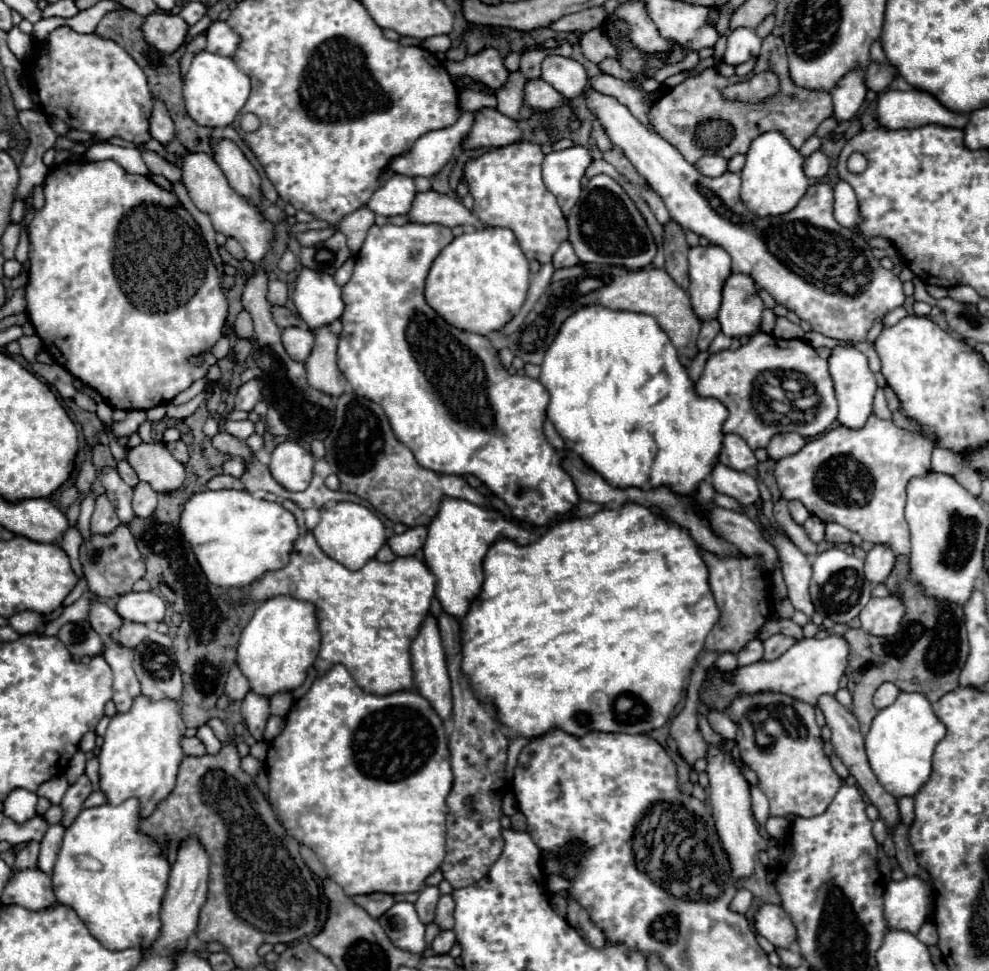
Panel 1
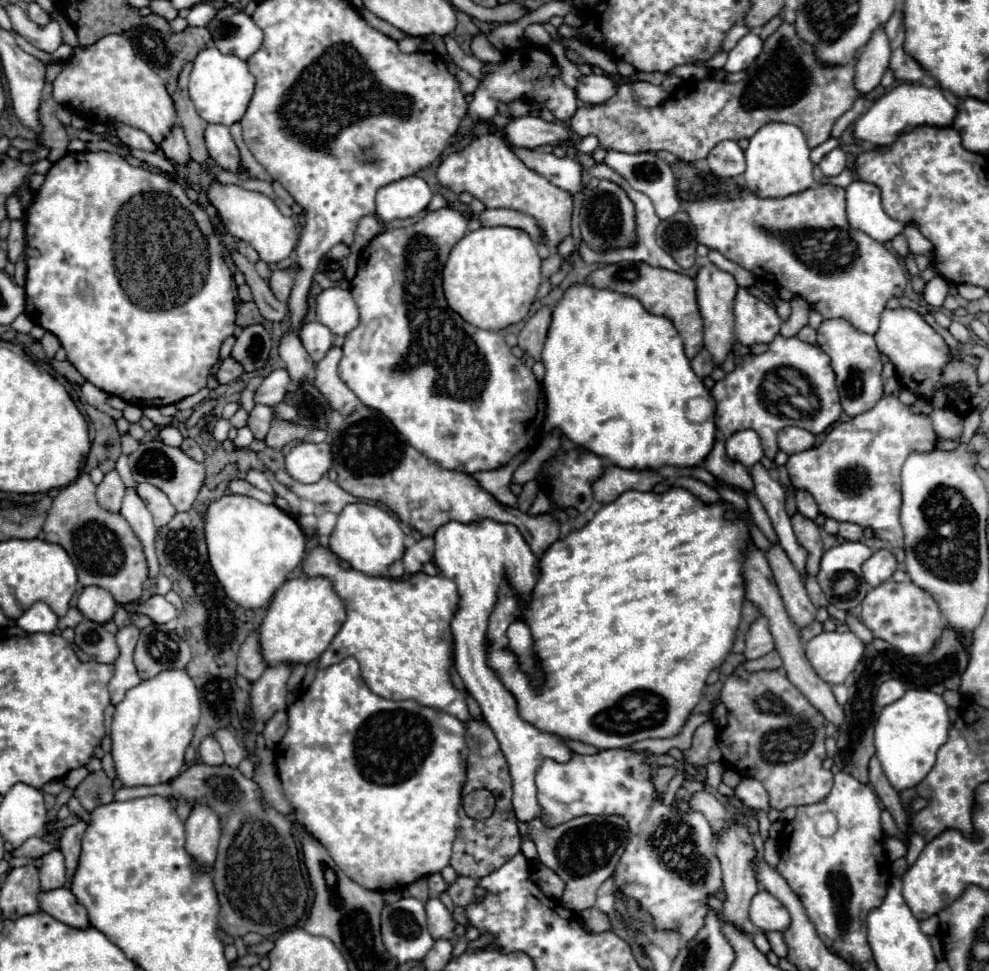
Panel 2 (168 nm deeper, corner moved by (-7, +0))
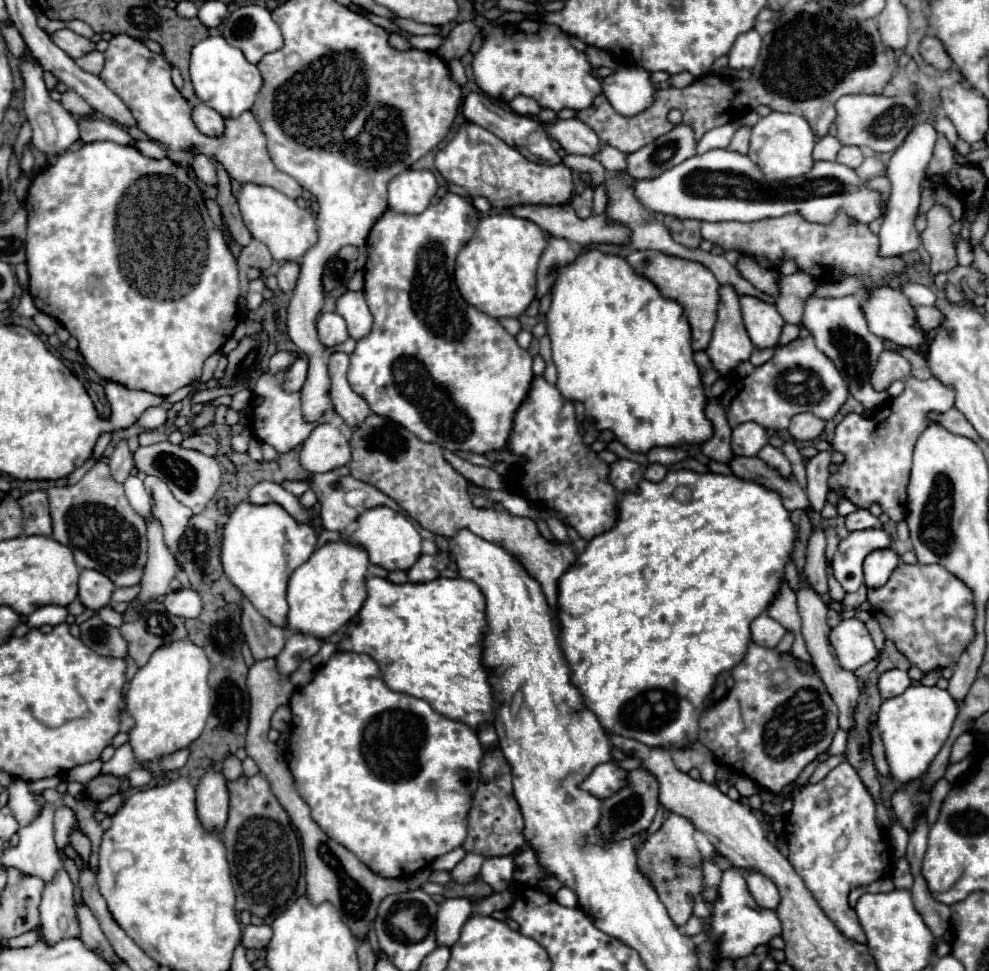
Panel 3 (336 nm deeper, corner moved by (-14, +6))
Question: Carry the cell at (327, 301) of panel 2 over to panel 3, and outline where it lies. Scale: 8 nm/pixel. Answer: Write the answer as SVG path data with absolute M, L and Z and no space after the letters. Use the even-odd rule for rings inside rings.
M345 292L337 300L337 312L345 318L349 336L353 340L361 340L371 332L373 316L369 312L369 306L365 302L363 292Z

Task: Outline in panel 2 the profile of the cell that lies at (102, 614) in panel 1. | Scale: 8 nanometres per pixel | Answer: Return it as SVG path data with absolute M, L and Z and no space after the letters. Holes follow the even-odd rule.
M88 586L78 598L78 610L96 624L106 624L114 618L116 602L108 590L100 590L98 586Z

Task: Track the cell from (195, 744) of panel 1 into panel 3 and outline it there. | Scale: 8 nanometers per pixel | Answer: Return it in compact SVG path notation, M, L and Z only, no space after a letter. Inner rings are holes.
M229 756L225 762L223 762L223 774L227 780L237 780L239 776L243 776L243 770L241 770L241 760L237 756Z

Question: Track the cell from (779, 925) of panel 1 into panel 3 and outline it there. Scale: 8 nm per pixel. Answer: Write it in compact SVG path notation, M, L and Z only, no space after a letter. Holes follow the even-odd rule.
M745 870L743 876L747 880L747 888L749 888L751 896L755 898L755 902L761 908L775 910L779 904L779 890L775 888L775 884L757 870Z

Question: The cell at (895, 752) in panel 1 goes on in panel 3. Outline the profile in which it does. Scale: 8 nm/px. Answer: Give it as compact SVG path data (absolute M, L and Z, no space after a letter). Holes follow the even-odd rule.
M909 686L903 694L883 700L877 712L877 728L881 734L885 754L887 754L887 764L895 782L905 784L927 772L931 760L937 756L939 748L943 746L943 742L951 732L957 710L959 710L957 702L949 696L949 692L937 686L933 688Z

